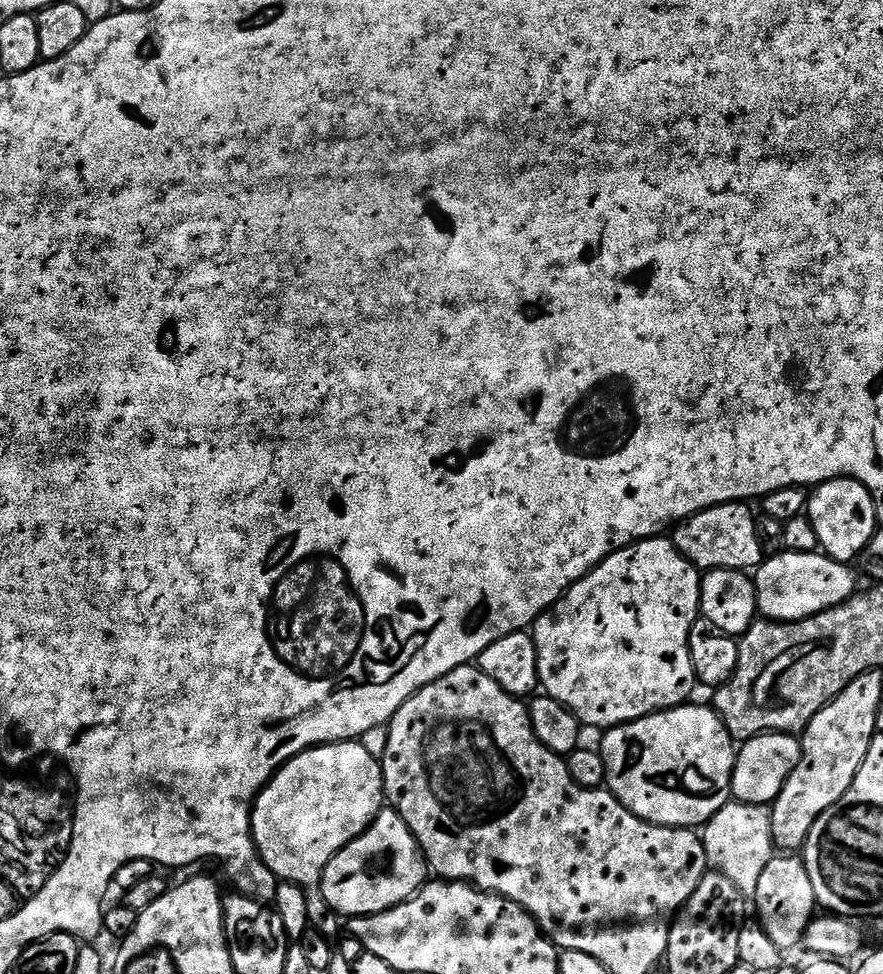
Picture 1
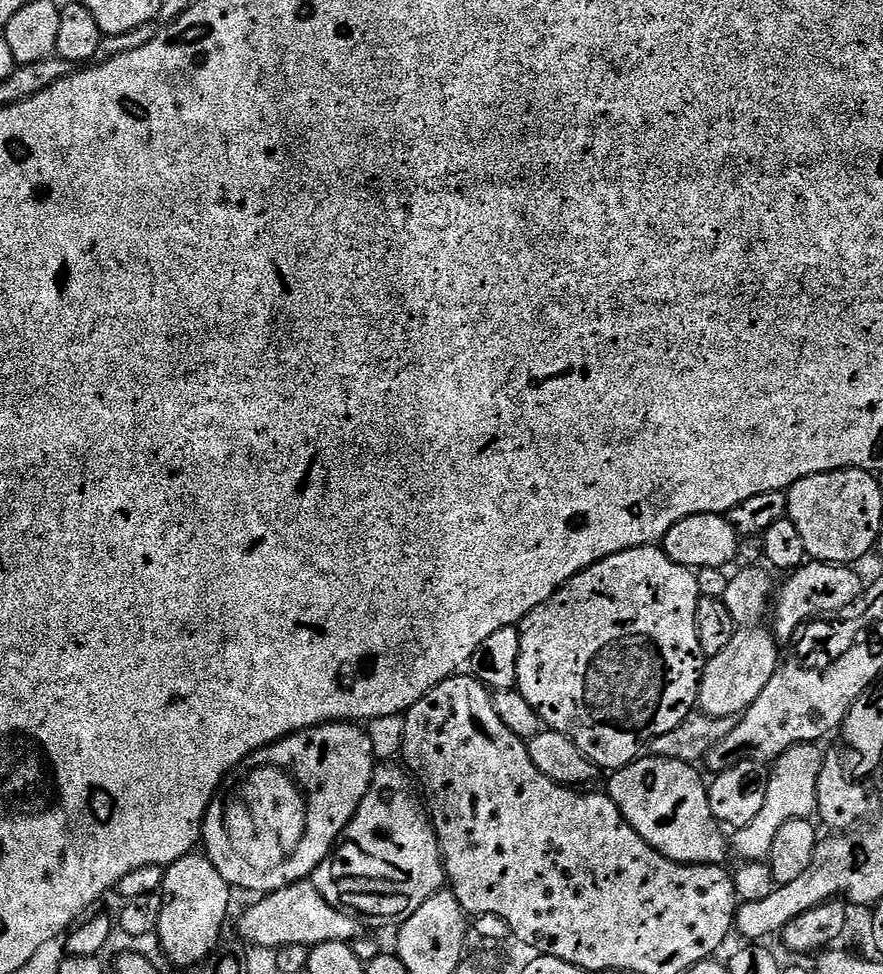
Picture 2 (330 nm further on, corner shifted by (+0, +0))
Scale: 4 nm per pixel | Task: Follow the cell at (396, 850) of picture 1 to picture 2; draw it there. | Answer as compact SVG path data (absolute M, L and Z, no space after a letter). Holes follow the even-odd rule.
M384 762L373 770L366 798L362 798L354 818L340 835L332 853L316 867L310 879L318 894L322 894L330 906L365 921L408 920L422 902L445 887L444 857L440 855L436 828L413 777L399 763Z

